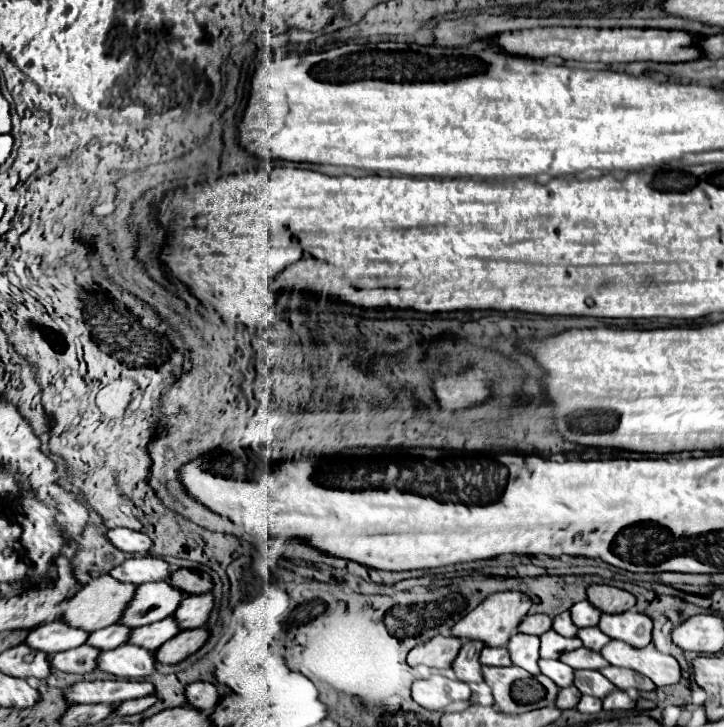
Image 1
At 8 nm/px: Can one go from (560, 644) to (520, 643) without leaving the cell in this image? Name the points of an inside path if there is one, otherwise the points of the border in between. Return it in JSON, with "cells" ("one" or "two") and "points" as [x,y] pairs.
{"cells":"two","points":[[539,636],[541,641],[539,654],[541,658]]}

